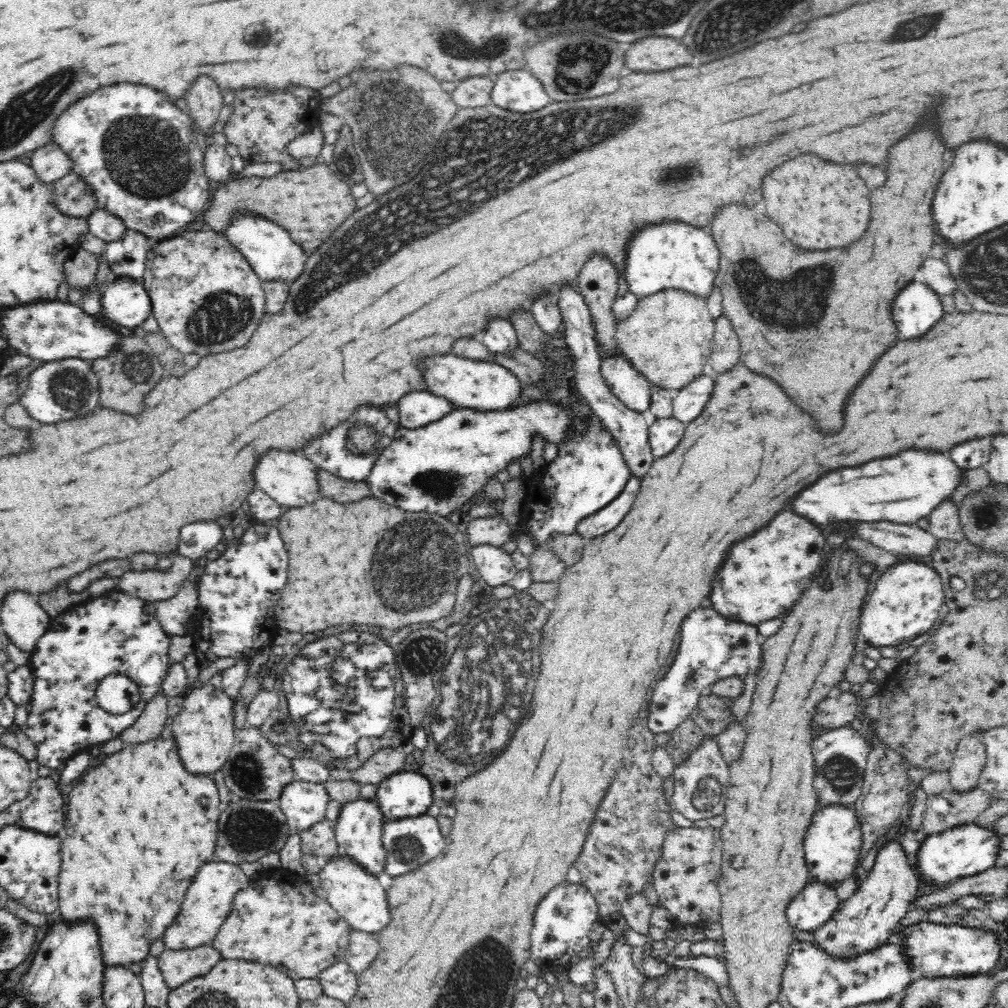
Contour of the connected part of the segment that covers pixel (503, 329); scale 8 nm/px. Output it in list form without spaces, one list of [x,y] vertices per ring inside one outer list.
[[[492,318],[484,332],[482,332],[482,344],[486,344],[490,354],[512,354],[520,349],[520,343],[512,324],[504,318]]]

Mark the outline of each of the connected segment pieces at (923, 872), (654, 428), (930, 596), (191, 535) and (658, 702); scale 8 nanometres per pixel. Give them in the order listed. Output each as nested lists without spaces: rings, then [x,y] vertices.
[[[975,823],[960,825],[938,835],[928,835],[918,852],[915,873],[926,884],[946,887],[956,879],[985,872],[998,864],[1001,838],[990,827],[983,828]]]
[[[676,418],[657,419],[649,427],[649,443],[656,459],[669,455],[683,439],[686,423]]]
[[[898,561],[881,573],[864,601],[859,632],[872,647],[894,647],[912,641],[932,628],[945,603],[942,577],[925,563]]]
[[[224,521],[218,522],[194,522],[180,528],[180,540],[178,540],[178,552],[192,560],[208,558],[214,554],[214,547],[220,542],[225,543],[223,530],[226,526]]]
[[[698,608],[682,622],[682,642],[662,679],[653,684],[649,714],[645,720],[654,733],[671,732],[696,708],[700,696],[720,679],[756,675],[762,666],[762,637],[754,625],[720,616],[714,608]]]

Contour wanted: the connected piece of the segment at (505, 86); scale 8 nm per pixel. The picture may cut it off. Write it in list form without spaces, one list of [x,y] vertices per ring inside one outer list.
[[[525,68],[494,77],[491,102],[504,110],[519,114],[536,112],[551,101],[541,82]]]

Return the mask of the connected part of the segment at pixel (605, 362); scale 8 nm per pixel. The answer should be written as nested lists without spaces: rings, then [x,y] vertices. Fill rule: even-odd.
[[[614,355],[601,360],[601,376],[628,409],[643,413],[650,408],[652,385],[625,357]]]

